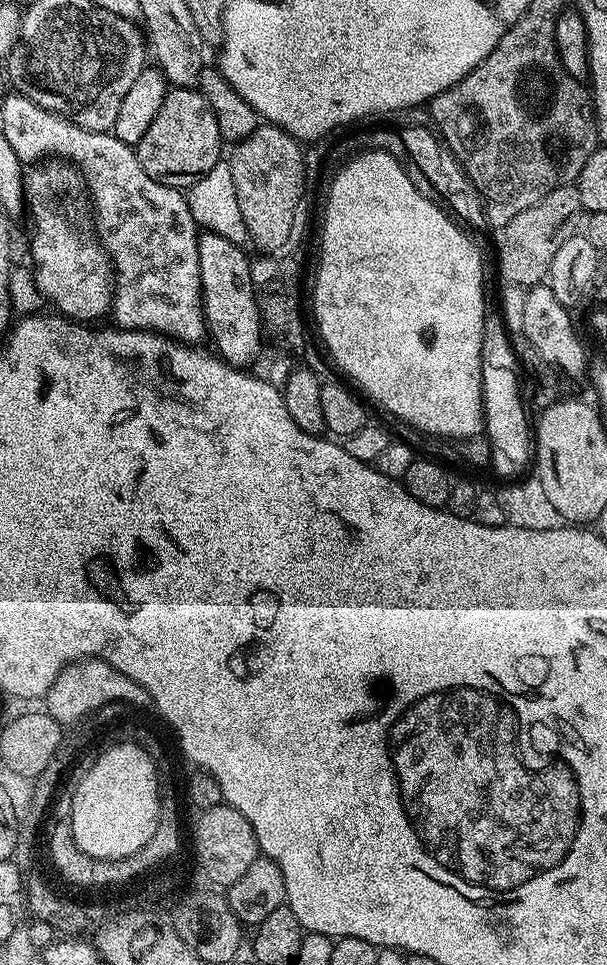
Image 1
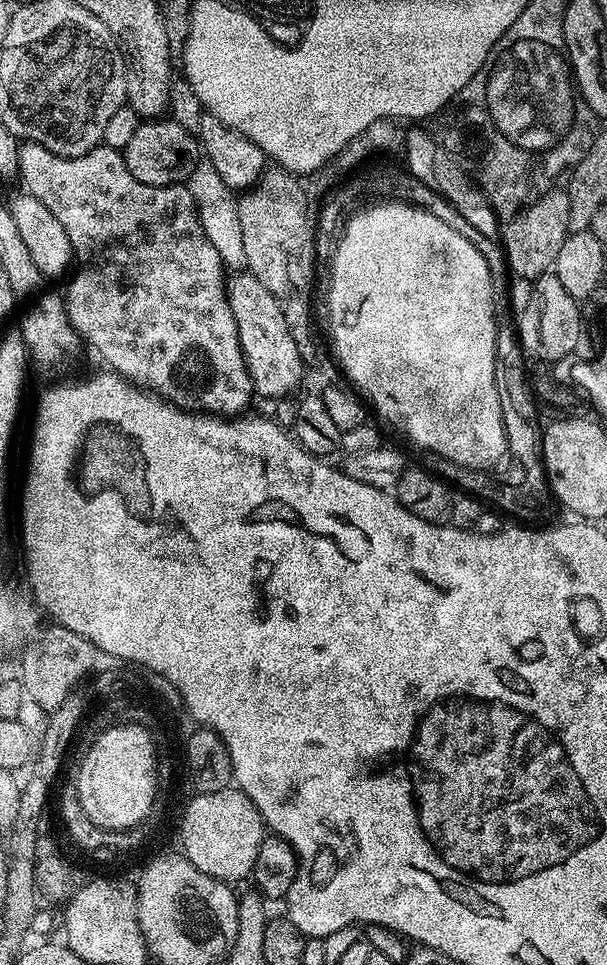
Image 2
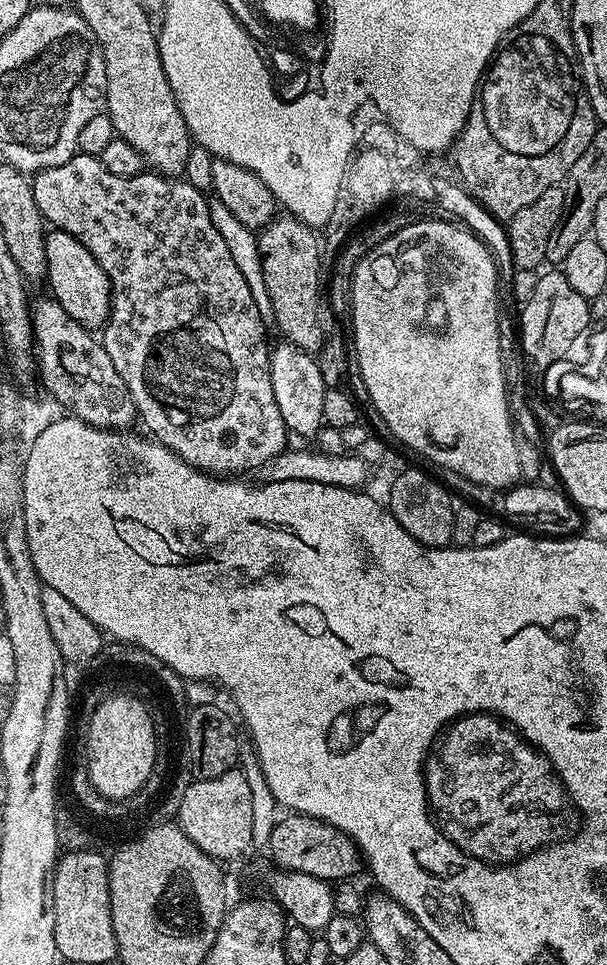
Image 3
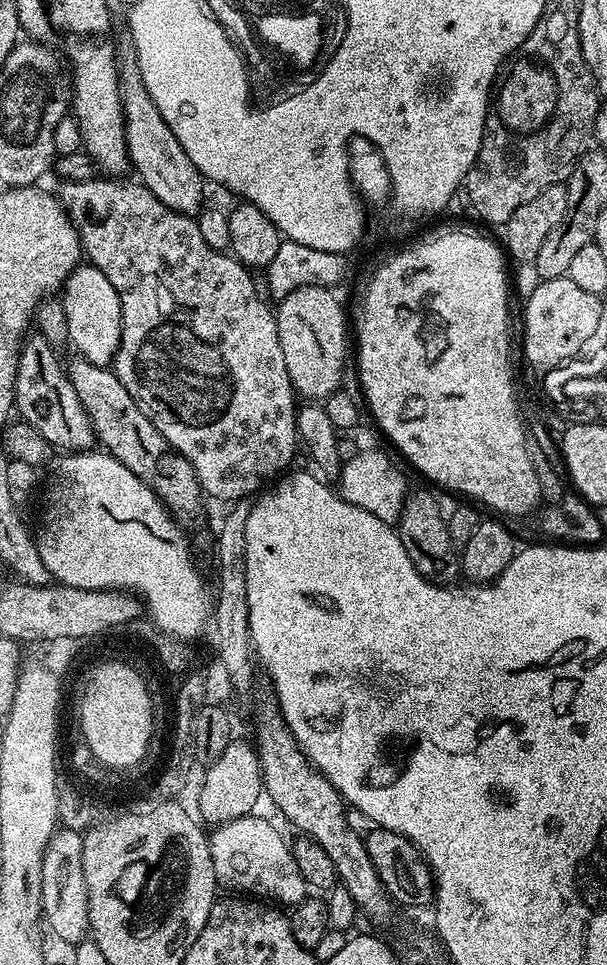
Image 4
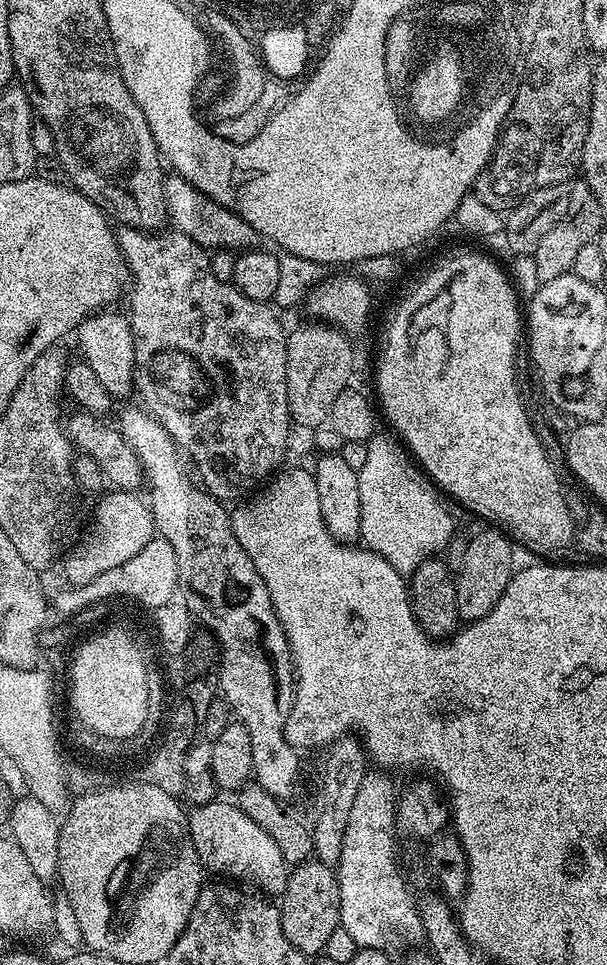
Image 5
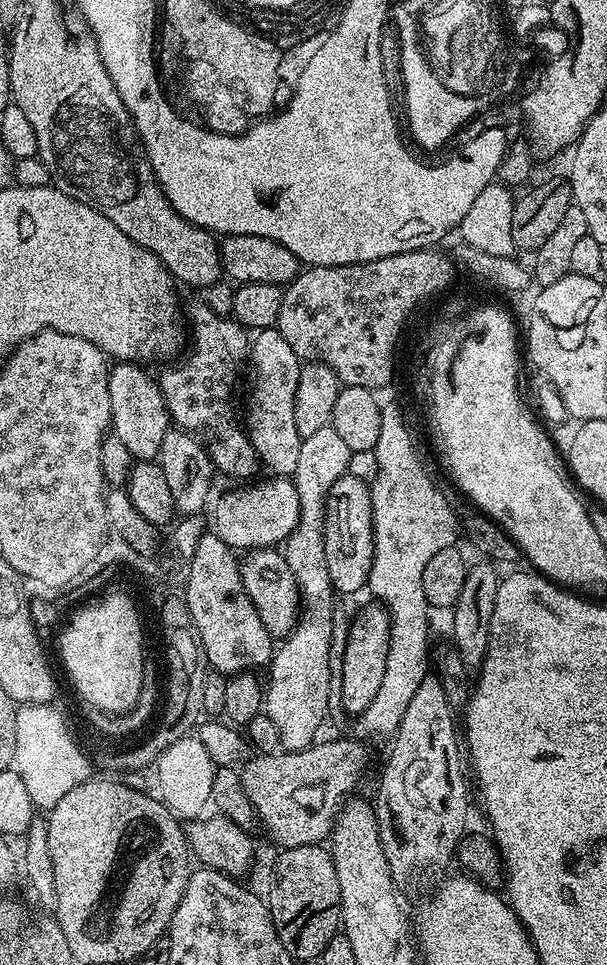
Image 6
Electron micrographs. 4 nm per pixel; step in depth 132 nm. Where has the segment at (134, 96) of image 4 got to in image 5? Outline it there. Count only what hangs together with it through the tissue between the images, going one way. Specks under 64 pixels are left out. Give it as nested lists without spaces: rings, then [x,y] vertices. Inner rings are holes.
[[[175,174],[165,175],[164,193],[168,206],[168,220],[175,231],[186,234],[198,246],[205,250],[227,250],[233,254],[247,252],[249,249],[259,249],[262,238],[250,222],[246,222],[231,208],[214,202],[202,190],[198,190],[186,178]]]

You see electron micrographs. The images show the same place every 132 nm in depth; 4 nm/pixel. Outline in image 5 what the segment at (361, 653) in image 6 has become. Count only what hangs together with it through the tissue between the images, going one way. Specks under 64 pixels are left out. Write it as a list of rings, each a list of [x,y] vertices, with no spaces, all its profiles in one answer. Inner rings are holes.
[[[352,734],[337,737],[328,751],[330,752],[324,764],[320,788],[320,814],[316,820],[316,826],[313,825],[312,838],[315,857],[324,865],[334,868],[339,862],[344,832],[353,801],[362,780],[368,773],[368,755],[364,749],[363,741]]]

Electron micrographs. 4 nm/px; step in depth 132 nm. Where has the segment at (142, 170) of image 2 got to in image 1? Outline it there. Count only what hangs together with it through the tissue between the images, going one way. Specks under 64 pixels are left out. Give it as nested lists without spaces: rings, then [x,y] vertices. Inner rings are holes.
[[[169,87],[162,110],[158,110],[154,122],[150,122],[150,130],[142,134],[134,147],[138,162],[142,162],[142,170],[150,174],[150,178],[171,188],[187,190],[222,160],[220,144],[222,137],[216,112],[198,87]]]

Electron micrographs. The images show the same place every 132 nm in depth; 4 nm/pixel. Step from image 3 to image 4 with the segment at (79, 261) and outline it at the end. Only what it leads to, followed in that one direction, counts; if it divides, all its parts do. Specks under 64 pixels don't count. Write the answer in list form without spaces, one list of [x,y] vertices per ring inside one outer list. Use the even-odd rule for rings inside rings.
[[[90,262],[81,263],[68,276],[62,289],[62,303],[65,308],[68,343],[76,347],[81,357],[99,368],[109,367],[115,361],[116,351],[122,338],[122,310],[118,290],[110,286],[110,278],[102,274]]]

